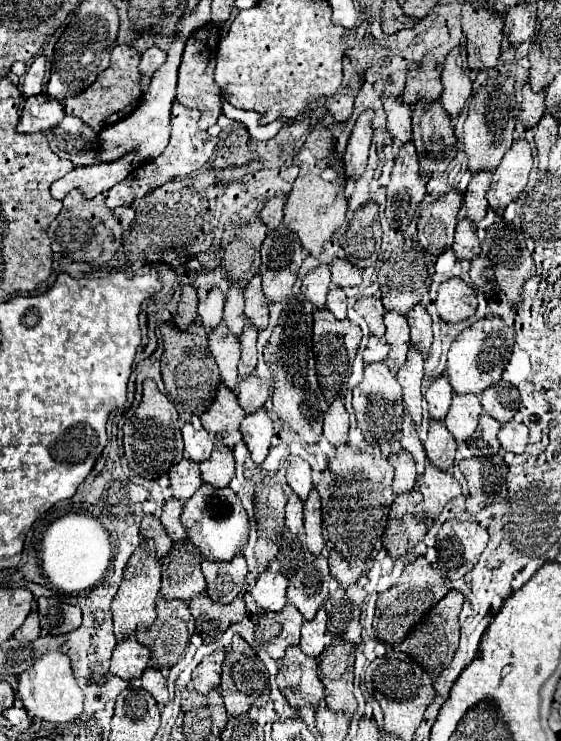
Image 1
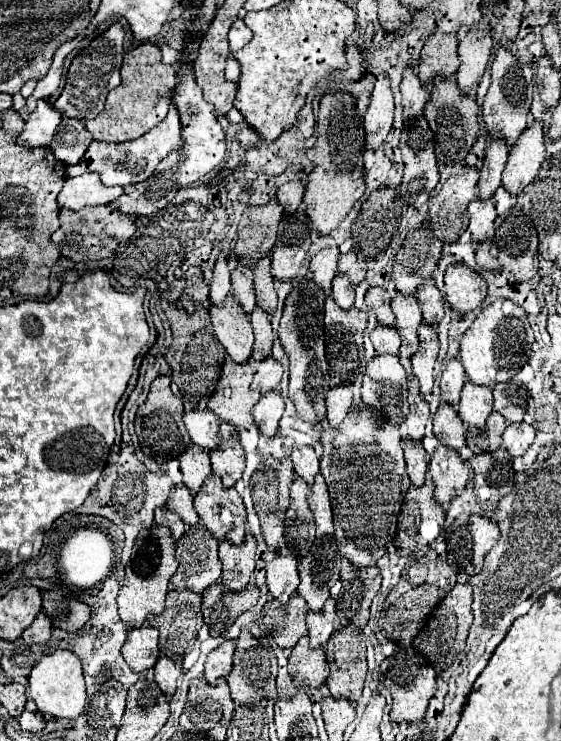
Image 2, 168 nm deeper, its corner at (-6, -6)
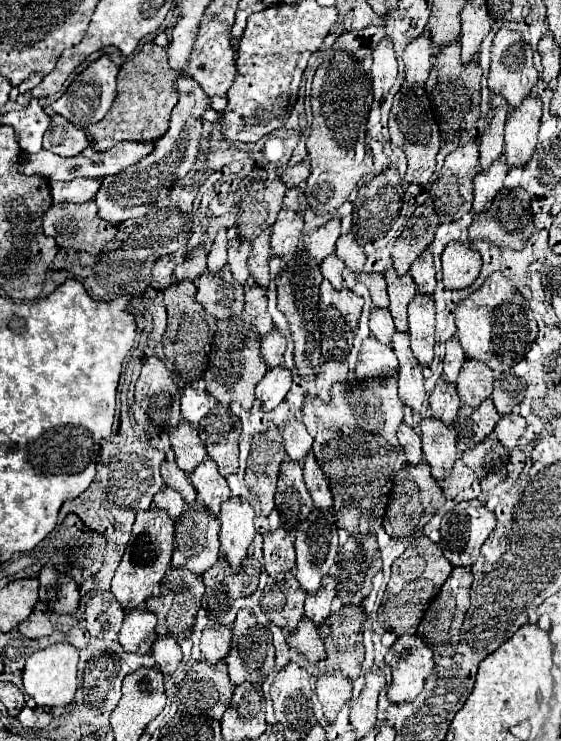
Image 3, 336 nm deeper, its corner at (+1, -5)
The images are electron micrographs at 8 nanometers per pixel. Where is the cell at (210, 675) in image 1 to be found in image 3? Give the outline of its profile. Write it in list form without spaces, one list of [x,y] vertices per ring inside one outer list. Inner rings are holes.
[[[205,628],[201,638],[201,652],[207,662],[215,664],[223,660],[229,654],[229,642],[231,642],[231,628]]]

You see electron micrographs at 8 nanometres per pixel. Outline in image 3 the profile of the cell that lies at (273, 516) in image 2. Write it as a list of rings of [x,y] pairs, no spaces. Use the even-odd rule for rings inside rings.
[[[269,424],[265,432],[259,432],[253,438],[245,468],[245,482],[261,502],[263,514],[269,514],[275,508],[273,492],[283,458],[285,458],[283,436],[275,424]]]

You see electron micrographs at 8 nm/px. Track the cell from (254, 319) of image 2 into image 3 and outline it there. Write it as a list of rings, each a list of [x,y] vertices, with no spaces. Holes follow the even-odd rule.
[[[247,284],[245,288],[245,310],[255,324],[257,332],[263,336],[273,330],[271,316],[267,312],[267,290],[259,284]]]

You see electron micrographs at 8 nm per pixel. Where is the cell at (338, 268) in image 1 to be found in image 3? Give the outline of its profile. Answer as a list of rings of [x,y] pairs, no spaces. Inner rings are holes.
[[[341,234],[337,240],[337,250],[335,254],[339,254],[339,258],[343,258],[345,266],[353,272],[363,272],[363,264],[367,260],[363,246],[357,244],[357,240],[353,238],[353,234]]]

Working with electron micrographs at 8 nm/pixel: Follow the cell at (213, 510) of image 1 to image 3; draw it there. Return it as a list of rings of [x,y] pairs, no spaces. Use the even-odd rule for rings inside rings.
[[[205,458],[191,474],[191,482],[197,490],[197,498],[215,514],[221,510],[221,502],[229,498],[227,480],[219,474],[217,464],[211,458]]]

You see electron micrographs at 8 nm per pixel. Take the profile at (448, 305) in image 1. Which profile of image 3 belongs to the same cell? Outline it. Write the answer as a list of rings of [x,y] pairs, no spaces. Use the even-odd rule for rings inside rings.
[[[449,242],[441,254],[443,284],[449,290],[461,290],[473,284],[481,272],[481,254],[471,244]]]

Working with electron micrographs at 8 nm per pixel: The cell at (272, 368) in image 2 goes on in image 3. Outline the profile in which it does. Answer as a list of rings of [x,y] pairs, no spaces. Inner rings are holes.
[[[273,328],[267,336],[263,336],[263,344],[261,344],[261,354],[267,362],[267,366],[281,366],[283,362],[283,354],[285,354],[285,334],[279,332],[277,328]]]

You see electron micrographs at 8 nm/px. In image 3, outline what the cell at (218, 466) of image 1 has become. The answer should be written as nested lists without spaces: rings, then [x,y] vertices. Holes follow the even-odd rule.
[[[217,404],[203,422],[199,422],[199,436],[207,448],[207,456],[217,462],[223,476],[237,472],[239,448],[237,438],[241,434],[241,420],[231,412],[227,404]]]

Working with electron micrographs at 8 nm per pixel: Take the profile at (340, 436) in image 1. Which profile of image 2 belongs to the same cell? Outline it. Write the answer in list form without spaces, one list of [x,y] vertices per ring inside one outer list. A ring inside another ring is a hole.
[[[346,385],[332,387],[330,393],[326,395],[326,409],[328,409],[326,417],[328,417],[330,427],[338,429],[340,423],[344,421],[344,417],[352,409],[352,391]]]

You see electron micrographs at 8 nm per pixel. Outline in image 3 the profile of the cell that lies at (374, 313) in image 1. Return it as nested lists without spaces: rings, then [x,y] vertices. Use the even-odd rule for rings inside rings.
[[[361,272],[357,276],[359,282],[367,284],[369,292],[371,292],[371,300],[377,308],[387,308],[389,306],[389,296],[387,296],[387,284],[385,284],[385,276],[383,274],[367,274],[367,272]]]

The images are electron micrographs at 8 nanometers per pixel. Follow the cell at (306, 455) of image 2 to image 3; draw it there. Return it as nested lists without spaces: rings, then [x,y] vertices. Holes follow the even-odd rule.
[[[295,418],[285,422],[283,438],[285,438],[285,452],[293,460],[303,460],[305,454],[311,450],[311,444],[313,444],[313,438],[309,436],[305,424],[295,420]]]

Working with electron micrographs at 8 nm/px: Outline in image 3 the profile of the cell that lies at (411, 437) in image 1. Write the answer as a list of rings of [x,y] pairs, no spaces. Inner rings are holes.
[[[395,332],[391,338],[391,346],[399,358],[399,396],[405,406],[411,406],[413,412],[419,414],[425,402],[425,378],[413,350],[409,348],[409,334]]]

